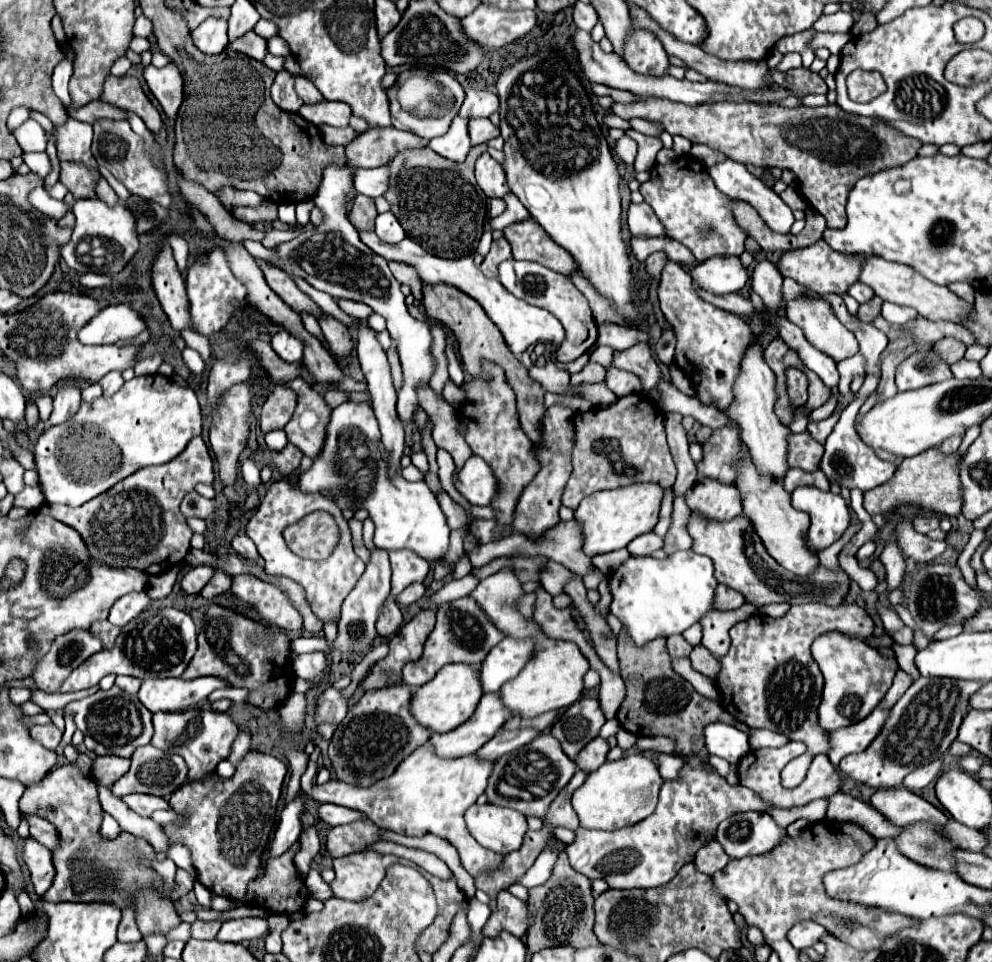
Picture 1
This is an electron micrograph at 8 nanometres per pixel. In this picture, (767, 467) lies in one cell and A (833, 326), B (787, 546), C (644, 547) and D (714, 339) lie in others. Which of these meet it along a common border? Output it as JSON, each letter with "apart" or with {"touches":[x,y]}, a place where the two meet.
{"A":"apart","B":{"touches":[758,472]},"C":"apart","D":{"touches":[737,376]}}

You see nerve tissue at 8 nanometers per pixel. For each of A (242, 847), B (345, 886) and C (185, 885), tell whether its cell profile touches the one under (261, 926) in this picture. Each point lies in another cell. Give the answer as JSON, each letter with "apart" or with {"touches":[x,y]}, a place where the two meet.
{"A":"apart","B":"apart","C":"apart"}

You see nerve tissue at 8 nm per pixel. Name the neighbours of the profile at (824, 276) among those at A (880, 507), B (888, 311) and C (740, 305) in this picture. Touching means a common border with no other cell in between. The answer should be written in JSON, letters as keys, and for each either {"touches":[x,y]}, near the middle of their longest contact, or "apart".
{"A":"apart","B":"apart","C":"apart"}

